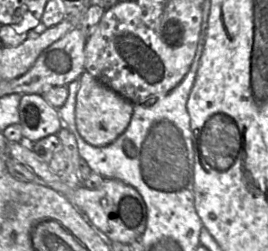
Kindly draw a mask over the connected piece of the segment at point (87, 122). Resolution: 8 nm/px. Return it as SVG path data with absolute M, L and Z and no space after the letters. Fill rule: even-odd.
M86 70L81 74L76 97L75 123L80 136L90 145L101 147L115 141L128 127L133 104L99 82Z

